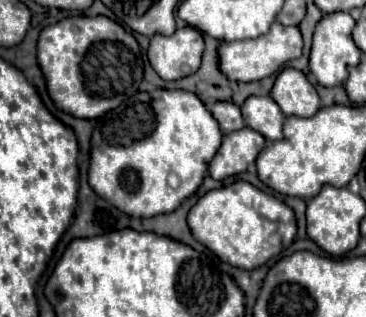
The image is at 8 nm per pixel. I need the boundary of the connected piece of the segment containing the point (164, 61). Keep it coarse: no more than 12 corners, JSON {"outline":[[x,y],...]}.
{"outline":[[202,32],[152,36],[148,60],[162,80],[194,74]]}

